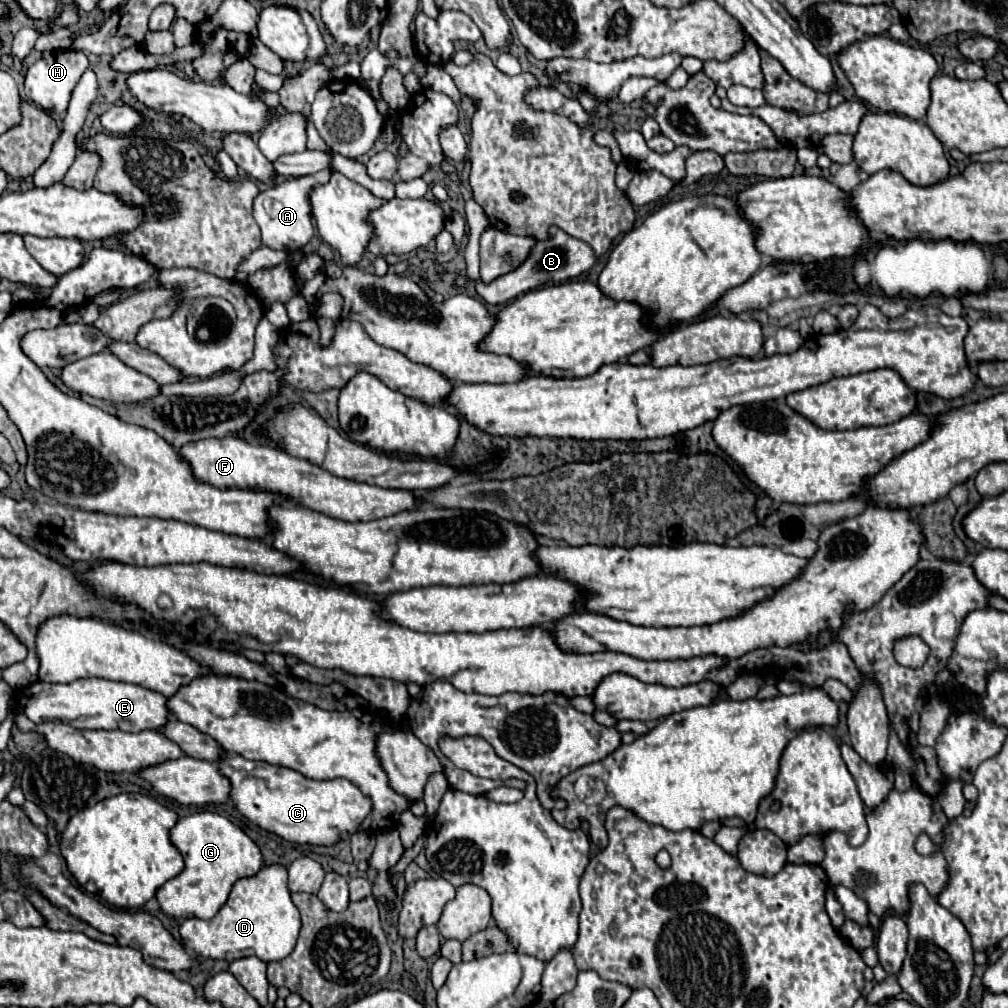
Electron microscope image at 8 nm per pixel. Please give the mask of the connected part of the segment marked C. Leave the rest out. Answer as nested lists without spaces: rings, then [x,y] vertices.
[[[222,754],[218,772],[230,780],[230,802],[244,818],[290,842],[336,844],[342,832],[358,832],[360,822],[372,810],[372,802],[344,778],[310,780],[290,768],[246,760],[238,754]]]

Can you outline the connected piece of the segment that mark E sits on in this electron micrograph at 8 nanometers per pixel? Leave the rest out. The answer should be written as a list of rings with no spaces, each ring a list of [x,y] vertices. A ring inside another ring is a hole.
[[[80,678],[68,684],[46,684],[34,682],[22,688],[24,708],[22,712],[36,724],[46,720],[76,720],[86,716],[90,726],[104,730],[122,730],[122,732],[142,732],[142,730],[160,730],[168,722],[166,696],[126,682],[112,682],[106,678]]]

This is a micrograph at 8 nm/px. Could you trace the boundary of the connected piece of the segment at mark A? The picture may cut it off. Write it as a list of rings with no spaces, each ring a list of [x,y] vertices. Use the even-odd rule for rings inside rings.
[[[324,168],[322,172],[316,172],[314,176],[300,176],[300,178],[286,178],[282,182],[276,182],[268,186],[264,192],[260,192],[254,198],[252,204],[252,216],[256,224],[260,226],[262,232],[262,244],[274,250],[284,250],[284,252],[296,252],[314,234],[312,226],[312,214],[310,214],[310,202],[308,202],[308,192],[316,184],[326,184],[330,178],[330,168]]]

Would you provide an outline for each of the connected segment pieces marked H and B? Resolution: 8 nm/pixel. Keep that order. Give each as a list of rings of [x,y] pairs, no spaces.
[[[56,50],[56,52],[46,52],[36,64],[32,64],[26,72],[26,82],[24,82],[24,90],[26,90],[26,98],[30,98],[36,106],[40,104],[46,112],[66,112],[68,102],[70,102],[70,94],[74,90],[74,86],[78,84],[82,72],[88,68],[88,58],[84,56],[84,52],[80,50]]]
[[[548,228],[548,238],[536,240],[534,248],[530,250],[530,256],[514,272],[508,272],[506,276],[498,276],[498,280],[492,280],[490,284],[484,284],[482,280],[478,280],[476,292],[488,304],[506,304],[508,300],[514,300],[516,296],[520,296],[528,290],[536,290],[536,288],[550,286],[550,284],[562,284],[566,280],[574,280],[582,272],[590,270],[592,264],[594,264],[594,252],[586,242],[582,242],[574,236],[568,236],[560,228]]]

